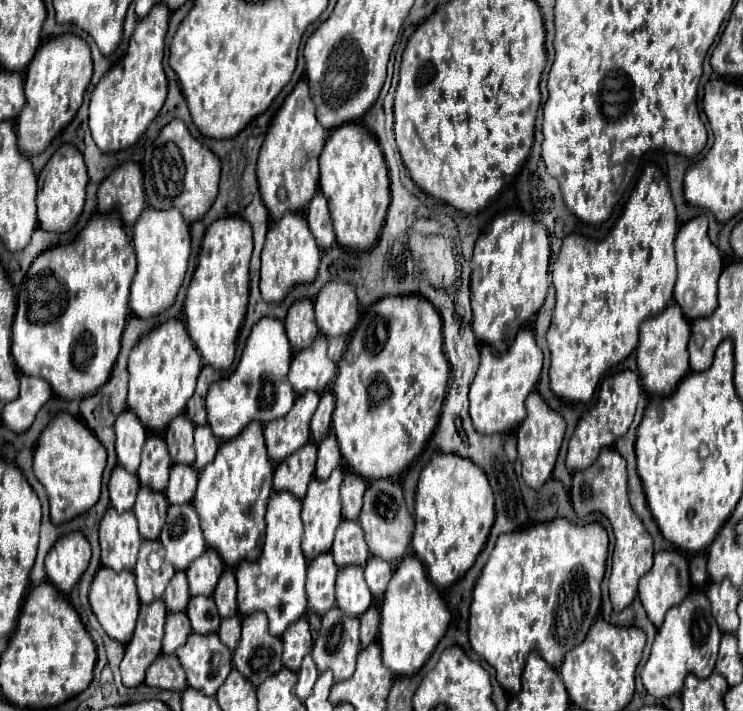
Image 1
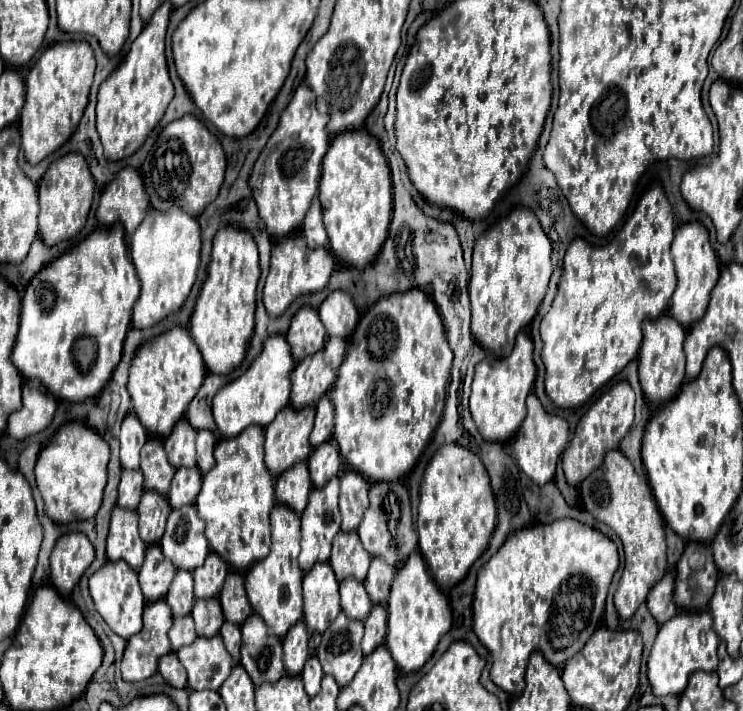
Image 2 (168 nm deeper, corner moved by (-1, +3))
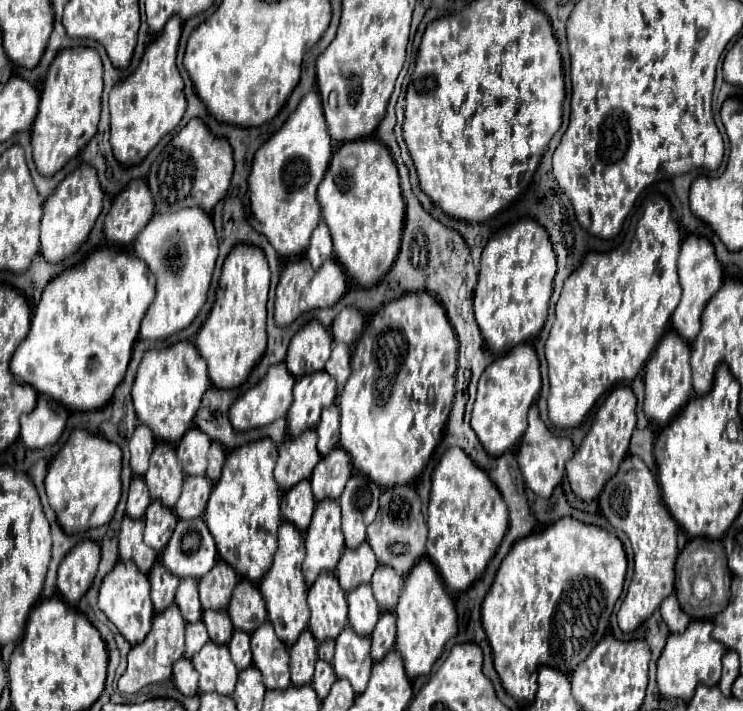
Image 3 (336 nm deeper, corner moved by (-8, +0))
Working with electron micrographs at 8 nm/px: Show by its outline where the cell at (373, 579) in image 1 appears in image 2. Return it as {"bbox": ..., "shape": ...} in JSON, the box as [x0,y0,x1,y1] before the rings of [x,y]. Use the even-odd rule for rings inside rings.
{"bbox":[365,556,395,604],"shape":[[[379,556],[371,560],[369,574],[365,578],[365,588],[373,604],[385,604],[393,576],[395,576],[395,568],[391,568],[385,560],[381,560]]]}

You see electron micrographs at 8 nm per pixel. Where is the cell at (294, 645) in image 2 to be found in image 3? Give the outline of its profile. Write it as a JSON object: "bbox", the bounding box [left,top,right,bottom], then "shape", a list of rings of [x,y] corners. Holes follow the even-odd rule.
{"bbox":[290,631,318,685],"shape":[[[302,631],[298,641],[290,647],[290,671],[292,671],[292,685],[308,685],[314,675],[314,663],[316,663],[316,649],[318,643],[310,631]]]}

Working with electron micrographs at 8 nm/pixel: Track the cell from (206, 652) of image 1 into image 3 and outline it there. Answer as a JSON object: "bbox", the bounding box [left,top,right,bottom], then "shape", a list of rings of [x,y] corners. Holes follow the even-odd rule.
{"bbox":[192,641,238,695],"shape":[[[208,641],[192,659],[192,665],[200,673],[200,691],[202,693],[220,693],[232,695],[238,669],[230,659],[226,645],[216,645]]]}

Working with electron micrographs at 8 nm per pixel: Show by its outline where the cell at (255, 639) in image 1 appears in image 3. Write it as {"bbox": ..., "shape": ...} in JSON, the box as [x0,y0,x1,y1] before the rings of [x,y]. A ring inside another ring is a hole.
{"bbox":[252,621,290,689],"shape":[[[270,621],[262,623],[258,631],[252,633],[252,655],[254,667],[260,669],[266,689],[288,689],[290,687],[290,667],[288,649],[276,637]]]}

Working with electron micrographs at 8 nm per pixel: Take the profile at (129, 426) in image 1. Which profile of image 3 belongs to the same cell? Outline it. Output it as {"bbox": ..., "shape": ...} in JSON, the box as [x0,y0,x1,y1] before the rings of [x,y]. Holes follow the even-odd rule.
{"bbox":[128,425,156,477],"shape":[[[138,425],[128,447],[130,447],[130,467],[134,471],[134,475],[142,477],[146,473],[146,467],[148,467],[148,459],[154,451],[154,445],[156,445],[156,439],[152,435],[152,431],[146,427],[146,425]]]}

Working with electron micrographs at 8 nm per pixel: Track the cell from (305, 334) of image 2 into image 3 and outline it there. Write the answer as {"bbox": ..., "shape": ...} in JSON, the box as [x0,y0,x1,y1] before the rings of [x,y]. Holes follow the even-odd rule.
{"bbox":[284,321,332,379],"shape":[[[310,321],[292,337],[284,363],[288,371],[298,379],[322,371],[330,351],[332,335],[320,325],[320,321]]]}

